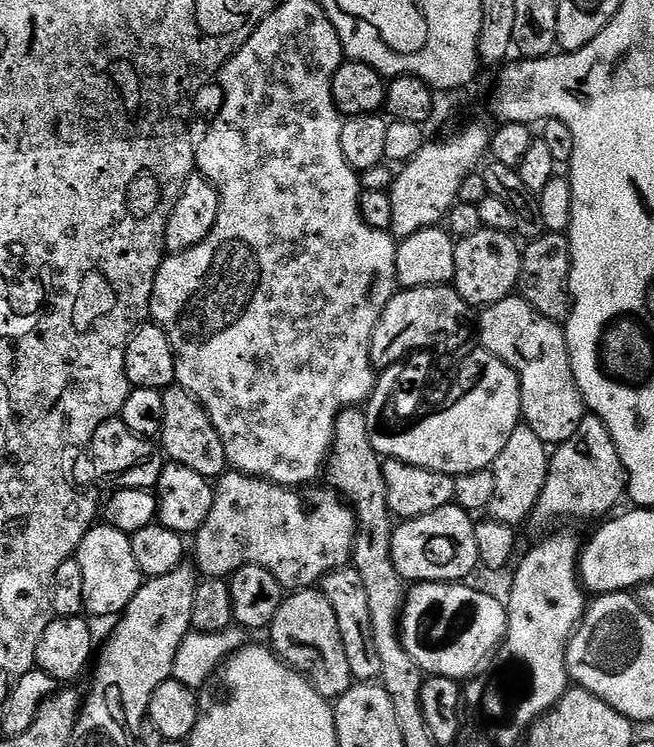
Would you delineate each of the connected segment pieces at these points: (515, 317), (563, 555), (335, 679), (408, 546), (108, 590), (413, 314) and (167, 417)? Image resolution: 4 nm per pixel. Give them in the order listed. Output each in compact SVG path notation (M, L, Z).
M519 294L494 302L479 313L480 344L483 351L494 354L518 374L520 383L520 414L523 423L542 442L555 446L566 442L578 422L586 415L584 396L578 390L568 353L568 340L559 323L534 310Z
M560 532L557 536L545 535L541 544L536 544L524 556L520 565L517 563L516 577L512 580L512 593L506 596L508 609L508 632L504 640L508 643L505 652L518 656L521 663L530 669L530 678L533 681L532 696L520 706L516 715L516 726L519 730L527 729L540 719L544 713L549 712L564 696L570 687L568 667L566 666L566 646L572 641L572 636L580 621L584 619L586 611L585 589L578 575L581 541L576 541L568 532Z
M315 587L301 588L285 595L282 606L278 606L278 614L274 614L274 622L266 630L266 636L272 639L272 651L295 672L304 675L324 700L334 702L352 688L354 681L350 674L350 662L346 658L346 646L342 646L342 634L338 631L338 614L334 614L334 606L330 606L323 592Z
M454 502L442 506L442 510L433 510L430 514L422 514L422 518L397 523L392 529L392 557L398 574L405 582L418 584L451 584L467 581L468 575L475 568L481 567L476 525L477 521L468 511L458 507Z
M103 522L88 529L74 557L82 566L84 612L92 616L119 617L130 606L130 598L138 594L145 577L138 570L134 546L129 533L112 528Z
M438 284L434 288L405 288L390 298L378 326L374 326L374 338L370 342L372 367L383 370L401 363L411 352L428 348L439 342L443 336L456 336L464 319L470 313L470 306L463 300L455 287Z
M173 386L163 389L163 393L162 406L166 414L162 414L162 430L158 440L165 457L171 463L190 466L190 470L209 478L223 476L229 462L222 446L222 438L218 430L214 430L214 422L210 422L207 410L185 388Z

